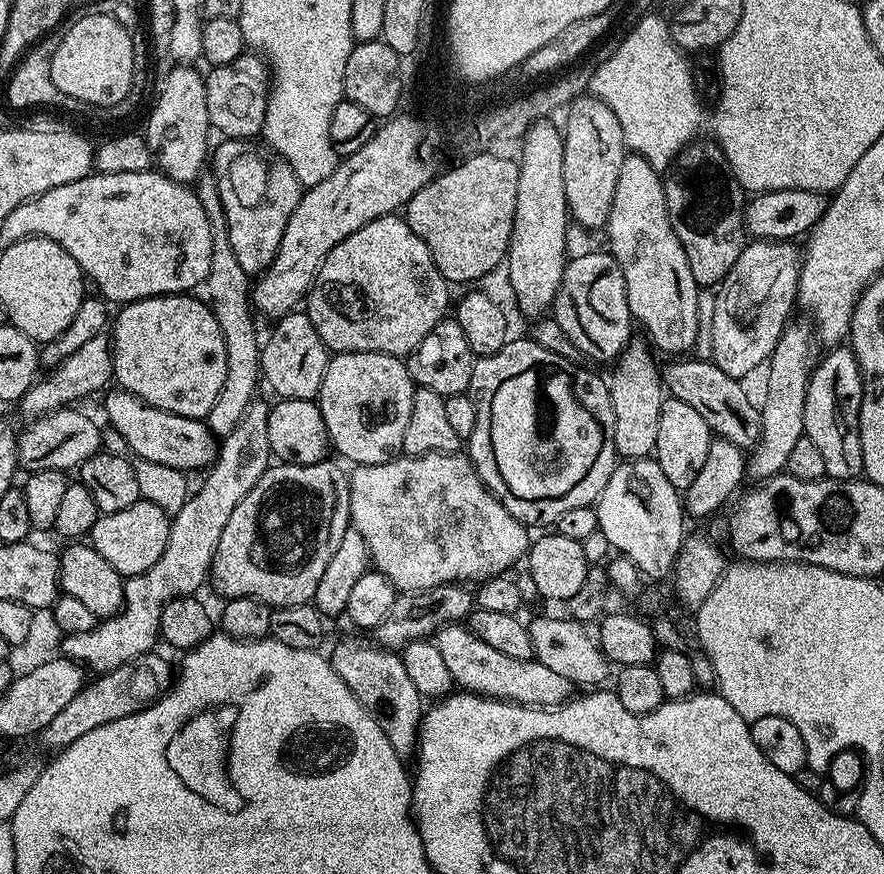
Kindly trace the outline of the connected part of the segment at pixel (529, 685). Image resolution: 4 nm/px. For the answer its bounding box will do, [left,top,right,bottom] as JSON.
[434,623,573,706]

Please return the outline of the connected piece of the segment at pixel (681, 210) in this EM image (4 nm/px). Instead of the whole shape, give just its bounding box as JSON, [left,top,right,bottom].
[664,143,746,285]

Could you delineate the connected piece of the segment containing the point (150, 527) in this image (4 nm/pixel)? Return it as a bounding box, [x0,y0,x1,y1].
[90,499,171,576]

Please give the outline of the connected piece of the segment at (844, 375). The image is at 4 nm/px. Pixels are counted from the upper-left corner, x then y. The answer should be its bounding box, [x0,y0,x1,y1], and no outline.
[804,346,864,454]

